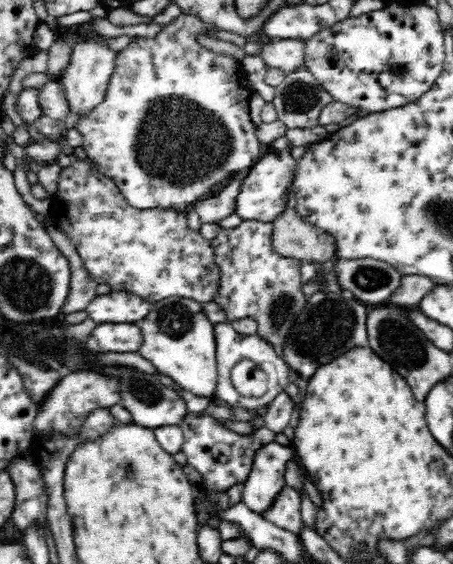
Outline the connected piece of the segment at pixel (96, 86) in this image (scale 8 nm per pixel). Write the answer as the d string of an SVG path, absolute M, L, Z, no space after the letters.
M92 39L73 43L70 62L57 78L68 99L69 112L79 116L86 114L104 100L110 77L115 72L116 55L117 53L108 49L104 43L98 43Z

